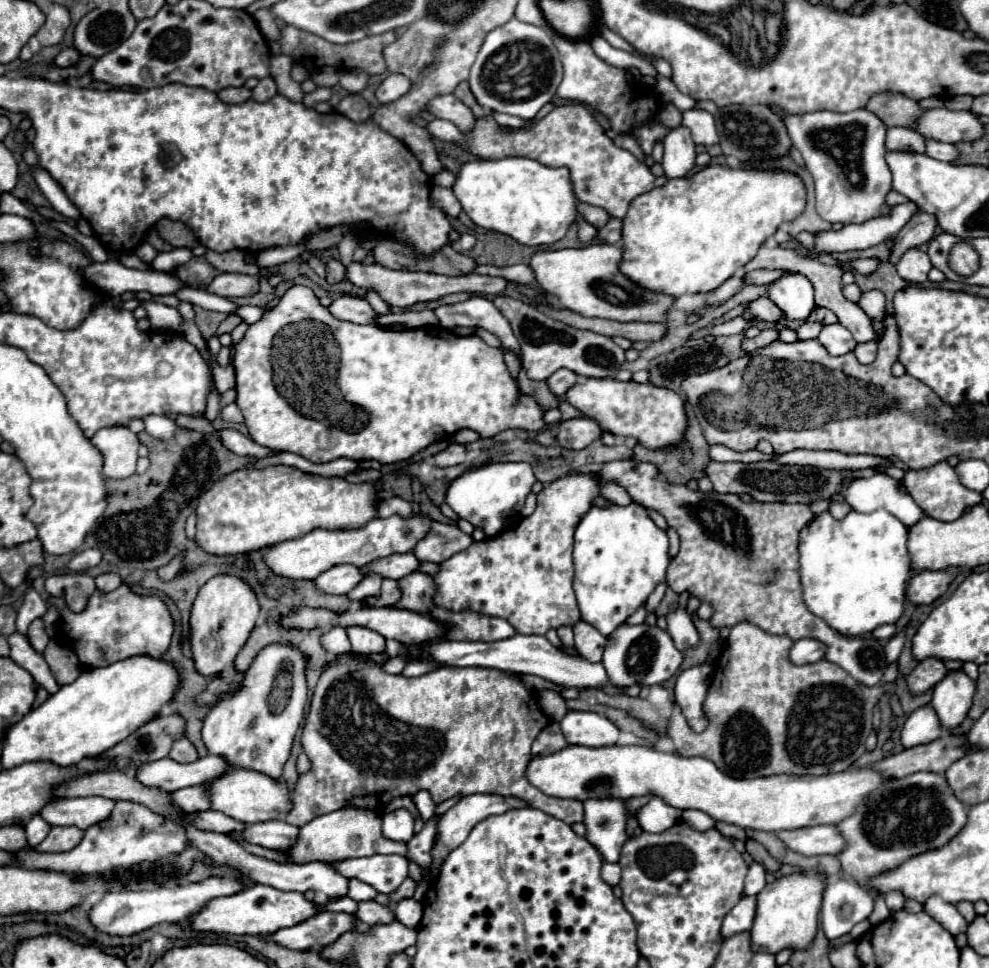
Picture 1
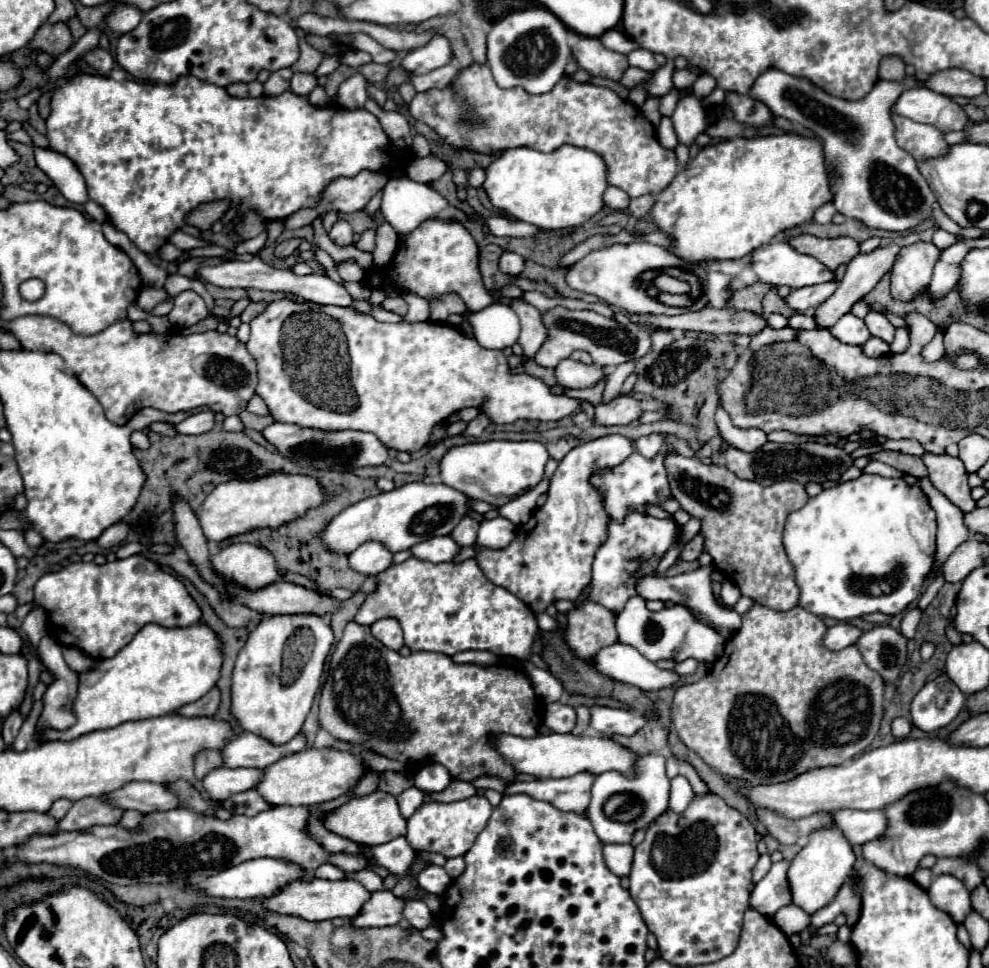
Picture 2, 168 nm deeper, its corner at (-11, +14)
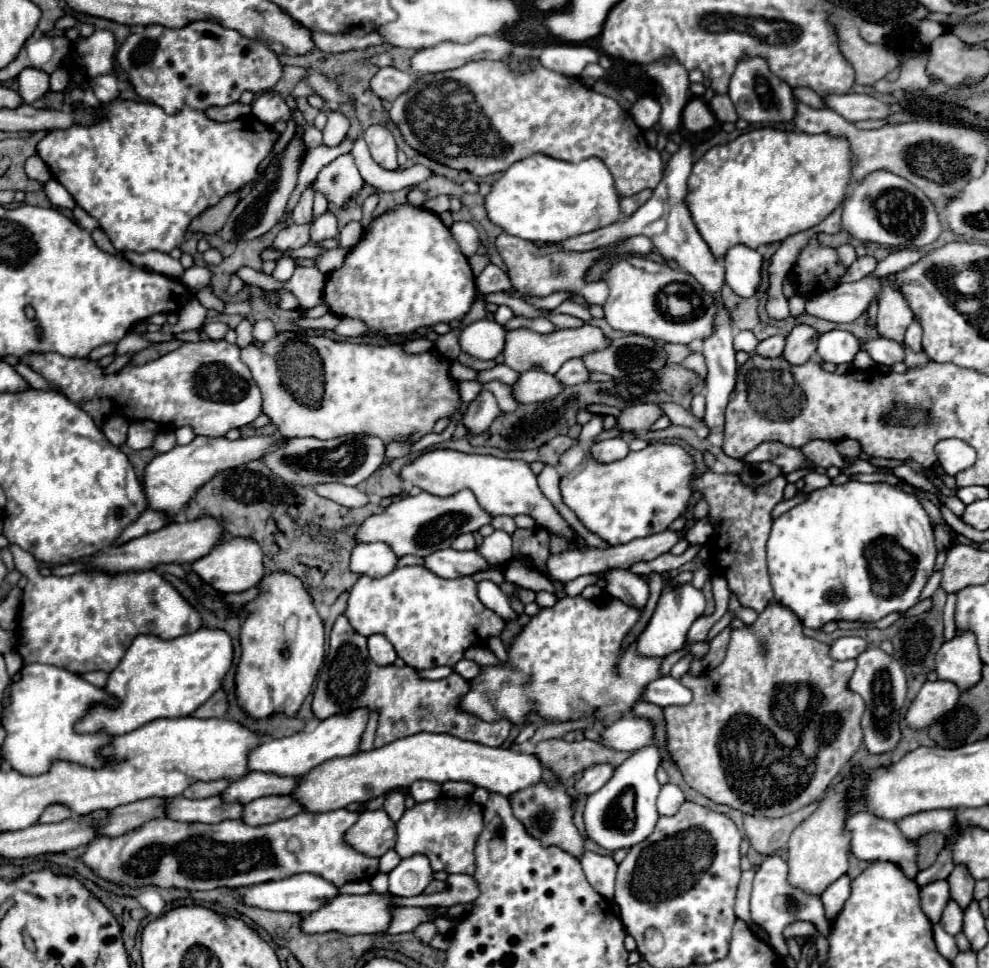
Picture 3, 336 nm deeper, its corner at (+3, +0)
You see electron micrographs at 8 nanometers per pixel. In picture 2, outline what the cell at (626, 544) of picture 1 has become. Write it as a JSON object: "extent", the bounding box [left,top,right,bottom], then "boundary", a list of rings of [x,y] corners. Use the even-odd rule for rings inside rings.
{"extent":[590,513,676,613],"boundary":[[[632,513],[624,519],[624,523],[616,523],[610,521],[608,525],[608,539],[606,543],[600,545],[600,549],[594,555],[594,563],[592,563],[592,591],[590,591],[590,599],[604,605],[606,609],[620,613],[626,605],[626,601],[630,597],[636,595],[636,577],[634,571],[636,567],[648,559],[652,553],[656,555],[664,555],[670,545],[676,539],[676,523],[674,521],[662,521],[650,515],[640,515],[640,513]]]}

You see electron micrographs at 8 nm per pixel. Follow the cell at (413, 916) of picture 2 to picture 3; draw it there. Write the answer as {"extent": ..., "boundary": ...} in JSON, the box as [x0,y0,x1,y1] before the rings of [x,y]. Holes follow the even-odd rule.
{"extent":[412,921,438,943],"boundary":[[[426,921],[426,923],[420,923],[414,931],[412,931],[422,943],[428,943],[438,931],[436,931],[436,925],[432,921]]]}

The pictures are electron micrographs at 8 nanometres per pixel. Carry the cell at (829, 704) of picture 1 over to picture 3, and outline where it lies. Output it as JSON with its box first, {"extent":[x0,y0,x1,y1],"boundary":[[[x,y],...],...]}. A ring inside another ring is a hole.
{"extent":[664,601,864,817],"boundary":[[[774,601],[758,615],[758,619],[752,625],[744,625],[744,627],[732,631],[732,637],[730,637],[730,643],[728,643],[728,649],[726,649],[726,657],[718,667],[706,669],[698,677],[690,677],[690,675],[682,677],[684,687],[688,687],[694,697],[688,705],[666,707],[664,709],[666,749],[670,751],[678,769],[682,771],[684,781],[692,789],[696,789],[700,795],[712,799],[714,803],[724,803],[724,805],[730,805],[732,809],[738,809],[738,811],[750,813],[750,815],[766,815],[766,817],[790,815],[790,813],[798,811],[800,807],[812,803],[814,799],[822,797],[822,793],[826,791],[830,781],[840,773],[840,769],[852,759],[852,755],[862,745],[864,735],[862,735],[860,719],[862,719],[862,713],[864,713],[864,699],[858,693],[850,691],[850,687],[848,687],[848,681],[850,681],[854,669],[856,669],[854,659],[846,659],[846,661],[830,659],[828,657],[828,645],[820,643],[812,637],[802,635],[800,619],[796,619],[796,615],[792,611],[788,611],[784,605]]]}

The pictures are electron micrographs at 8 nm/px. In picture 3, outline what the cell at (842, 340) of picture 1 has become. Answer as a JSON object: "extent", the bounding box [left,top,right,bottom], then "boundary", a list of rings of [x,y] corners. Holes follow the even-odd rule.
{"extent":[818,331,860,363],"boundary":[[[828,331],[820,335],[818,355],[822,361],[830,363],[852,363],[860,351],[860,341],[848,331]]]}

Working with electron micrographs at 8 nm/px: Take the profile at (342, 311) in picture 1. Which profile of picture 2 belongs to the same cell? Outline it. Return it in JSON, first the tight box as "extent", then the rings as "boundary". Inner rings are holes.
{"extent":[196,255,352,307],"boundary":[[[258,255],[252,261],[226,261],[216,267],[200,267],[196,271],[196,275],[204,277],[206,281],[210,281],[212,285],[218,285],[218,287],[244,287],[244,289],[254,287],[254,289],[262,289],[262,291],[276,291],[276,293],[294,295],[300,301],[312,301],[312,303],[320,303],[320,305],[348,307],[352,303],[352,297],[348,295],[348,291],[342,285],[336,285],[330,277],[318,275],[318,273],[294,275],[292,269],[276,269],[272,265],[266,265]]]}

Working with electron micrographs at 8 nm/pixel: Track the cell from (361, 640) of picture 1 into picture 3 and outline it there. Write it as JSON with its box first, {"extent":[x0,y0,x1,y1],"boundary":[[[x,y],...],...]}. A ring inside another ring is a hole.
{"extent":[368,635,396,665],"boundary":[[[370,635],[368,637],[368,651],[370,651],[370,659],[376,665],[392,665],[396,659],[396,651],[384,635]]]}

